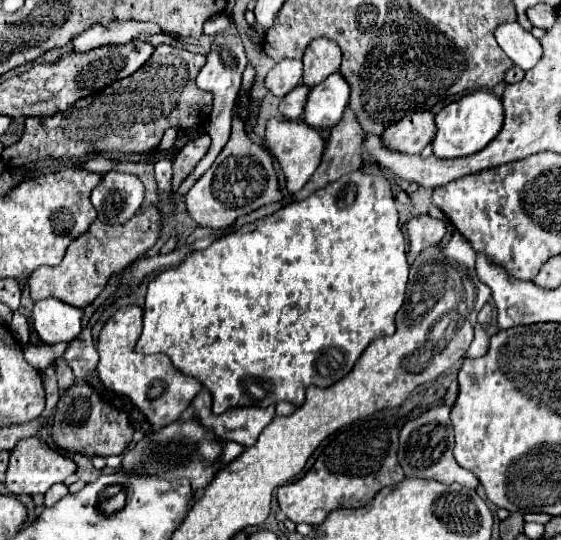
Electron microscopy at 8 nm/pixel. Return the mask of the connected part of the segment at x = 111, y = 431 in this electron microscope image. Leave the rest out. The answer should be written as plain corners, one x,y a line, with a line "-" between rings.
76,383
62,393
52,421
54,421
52,439
60,449
68,453
90,455
90,457
122,455
124,449
132,443
132,435
134,435
128,415
124,411
114,409
110,403
106,403
88,383

